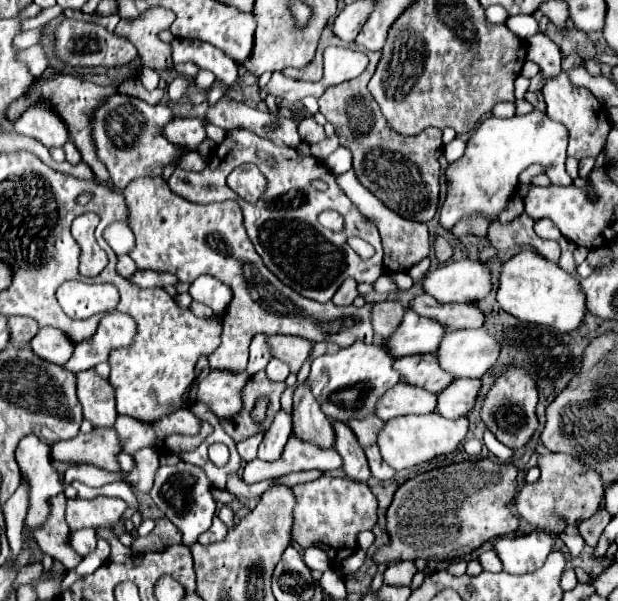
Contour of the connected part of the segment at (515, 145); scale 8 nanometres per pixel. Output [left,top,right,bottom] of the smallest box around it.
[441,111,573,229]

